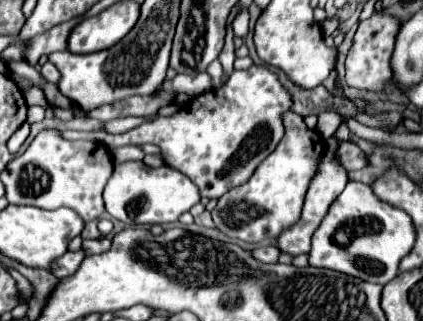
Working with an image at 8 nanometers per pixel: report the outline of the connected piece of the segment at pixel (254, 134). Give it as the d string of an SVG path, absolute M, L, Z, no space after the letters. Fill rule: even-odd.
M251 66L249 70L233 72L223 88L191 98L173 116L157 116L155 120L143 122L117 136L95 132L91 140L103 142L109 148L127 144L141 146L147 142L155 144L161 150L165 164L193 180L201 190L201 196L221 198L231 188L245 184L259 162L275 150L283 136L281 114L289 108L291 98L277 76L263 66Z

